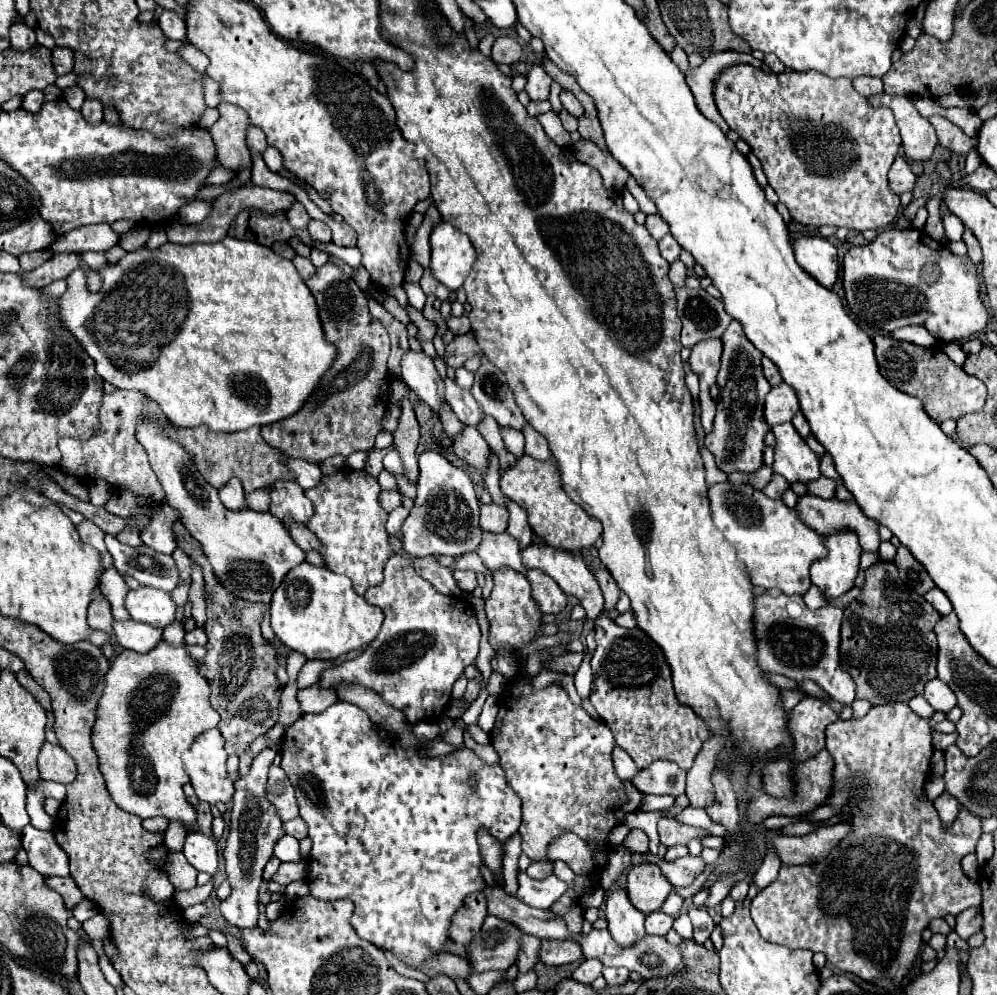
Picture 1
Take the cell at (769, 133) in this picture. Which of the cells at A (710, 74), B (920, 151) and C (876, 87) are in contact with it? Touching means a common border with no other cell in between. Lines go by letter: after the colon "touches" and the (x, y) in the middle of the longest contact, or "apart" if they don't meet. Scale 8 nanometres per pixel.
A: touches (715, 85)
B: touches (893, 116)
C: touches (857, 91)

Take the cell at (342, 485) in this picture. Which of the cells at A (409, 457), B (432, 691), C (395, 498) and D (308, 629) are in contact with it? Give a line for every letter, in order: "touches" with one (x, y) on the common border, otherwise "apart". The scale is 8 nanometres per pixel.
A: apart
B: touches (382, 575)
C: touches (380, 504)
D: touches (347, 578)

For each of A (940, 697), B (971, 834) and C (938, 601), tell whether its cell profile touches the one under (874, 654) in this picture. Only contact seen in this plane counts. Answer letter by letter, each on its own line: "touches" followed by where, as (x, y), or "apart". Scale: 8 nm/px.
A: touches (927, 683)
B: touches (890, 702)
C: touches (932, 606)

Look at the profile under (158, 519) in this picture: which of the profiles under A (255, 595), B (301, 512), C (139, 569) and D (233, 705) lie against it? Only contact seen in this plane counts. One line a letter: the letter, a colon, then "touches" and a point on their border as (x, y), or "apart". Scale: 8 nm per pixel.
A: touches (172, 509)
B: apart
C: touches (156, 550)
D: touches (173, 532)

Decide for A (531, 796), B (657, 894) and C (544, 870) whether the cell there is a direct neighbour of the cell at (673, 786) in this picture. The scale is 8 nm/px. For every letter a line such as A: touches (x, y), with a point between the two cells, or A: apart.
A: touches (635, 787)
B: apart
C: apart

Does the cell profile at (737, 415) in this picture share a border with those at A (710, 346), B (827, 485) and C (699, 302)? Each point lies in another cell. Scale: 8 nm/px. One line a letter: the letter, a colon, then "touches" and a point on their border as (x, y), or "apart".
A: touches (714, 417)
B: apart
C: touches (725, 329)

